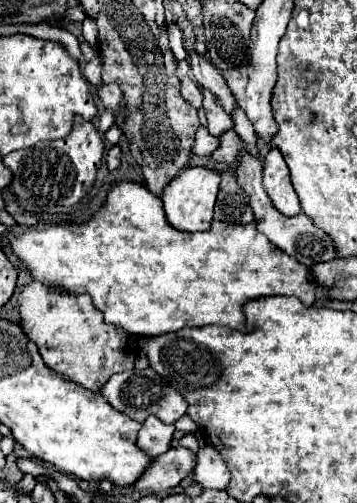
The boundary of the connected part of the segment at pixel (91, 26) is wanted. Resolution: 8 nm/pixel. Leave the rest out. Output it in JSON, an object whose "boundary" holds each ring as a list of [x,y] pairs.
{"boundary":[[[87,17],[87,19],[83,21],[83,37],[87,39],[87,43],[89,43],[91,47],[97,49],[97,21],[95,21],[95,19]]]}

